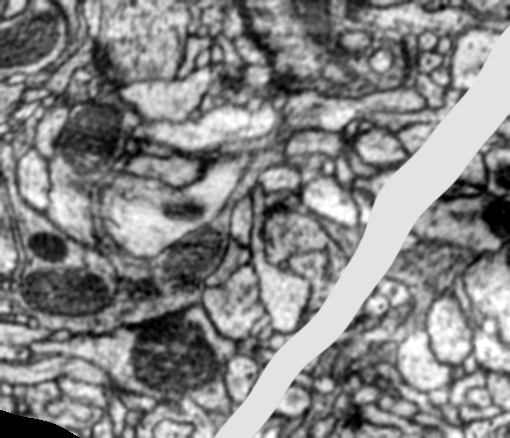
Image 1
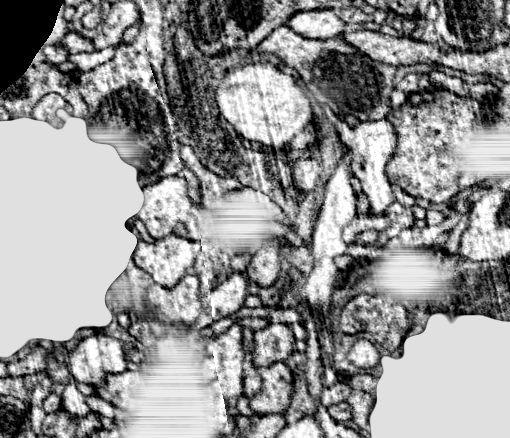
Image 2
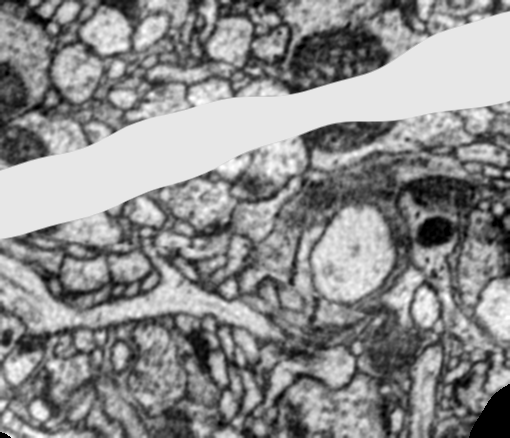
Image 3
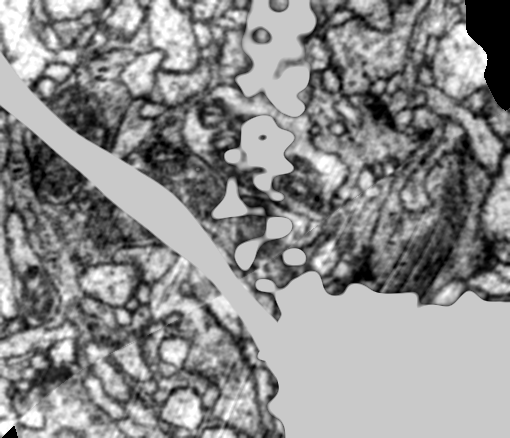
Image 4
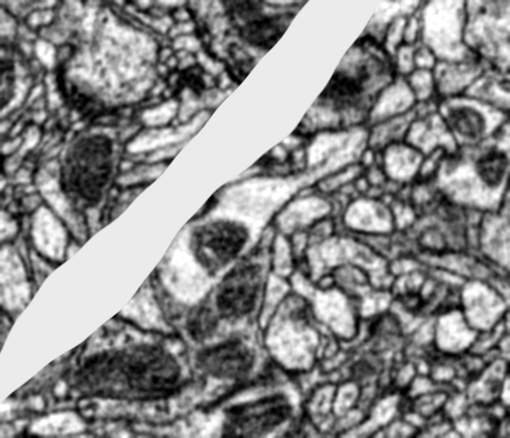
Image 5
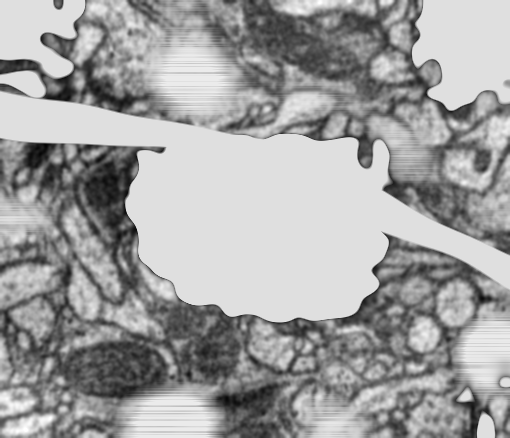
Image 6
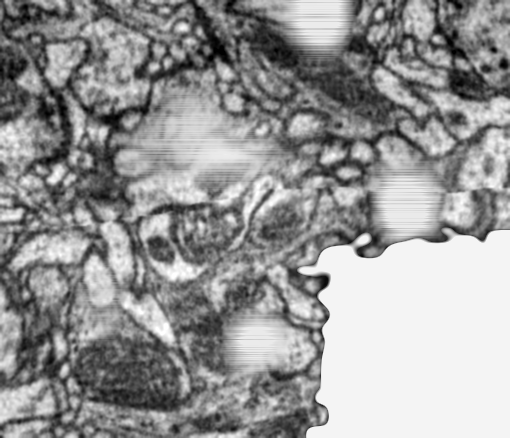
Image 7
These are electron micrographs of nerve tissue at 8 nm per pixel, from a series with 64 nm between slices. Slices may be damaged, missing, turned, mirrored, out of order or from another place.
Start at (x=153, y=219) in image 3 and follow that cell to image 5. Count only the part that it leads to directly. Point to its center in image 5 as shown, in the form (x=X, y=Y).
(x=368, y=216)

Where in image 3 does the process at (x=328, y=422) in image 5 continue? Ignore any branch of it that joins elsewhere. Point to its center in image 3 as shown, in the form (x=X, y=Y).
(x=269, y=49)

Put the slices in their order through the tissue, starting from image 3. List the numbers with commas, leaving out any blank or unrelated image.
3, 2, 1, 5, 6, 7, 4

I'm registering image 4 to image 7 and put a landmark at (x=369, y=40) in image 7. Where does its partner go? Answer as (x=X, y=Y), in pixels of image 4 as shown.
(x=495, y=260)

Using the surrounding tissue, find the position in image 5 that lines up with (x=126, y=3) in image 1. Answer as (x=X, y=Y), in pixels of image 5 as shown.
(x=84, y=45)

